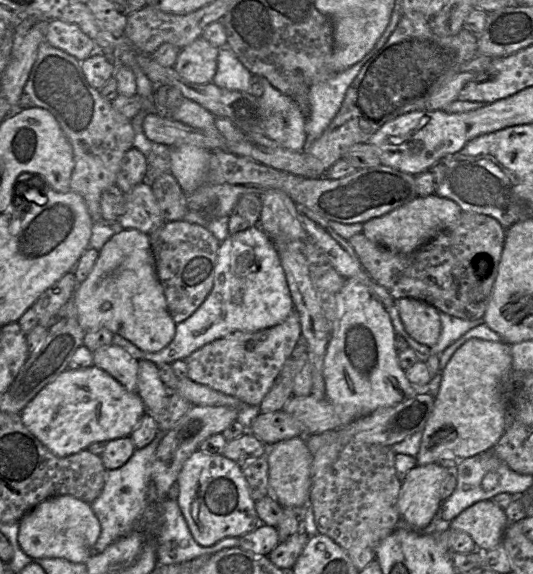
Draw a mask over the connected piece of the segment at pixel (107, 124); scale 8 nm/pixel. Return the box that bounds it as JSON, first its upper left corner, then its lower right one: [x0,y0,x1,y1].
[18,39,135,222]

